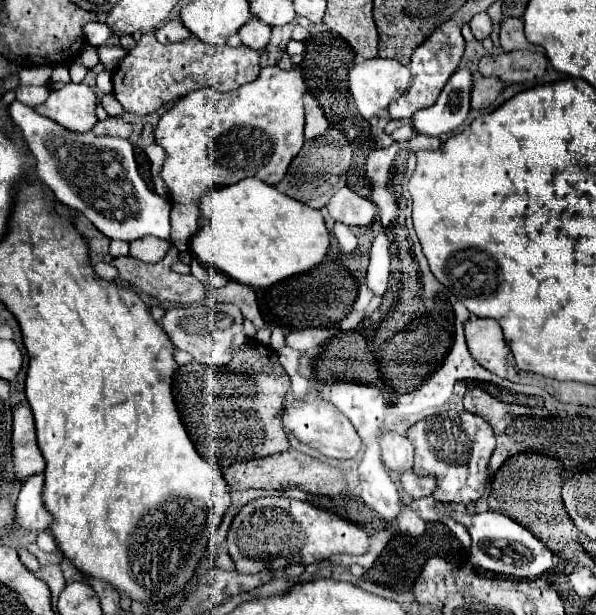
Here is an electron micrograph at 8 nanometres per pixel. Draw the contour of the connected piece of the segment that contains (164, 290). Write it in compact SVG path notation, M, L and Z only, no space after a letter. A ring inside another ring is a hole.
M171 247L169 253L167 253L159 263L153 263L153 265L143 263L143 261L139 261L139 259L131 257L131 255L127 255L127 257L117 257L117 259L113 259L111 263L113 263L113 267L119 271L119 279L121 279L121 281L125 281L125 283L127 283L129 287L133 287L133 289L139 289L139 291L143 291L143 293L155 297L155 299L161 301L161 303L191 305L191 303L203 301L205 295L207 295L205 285L203 285L201 281L197 281L193 275L175 273L175 271L171 269L171 265L177 263L177 261L179 261L179 251L177 251L175 247Z

